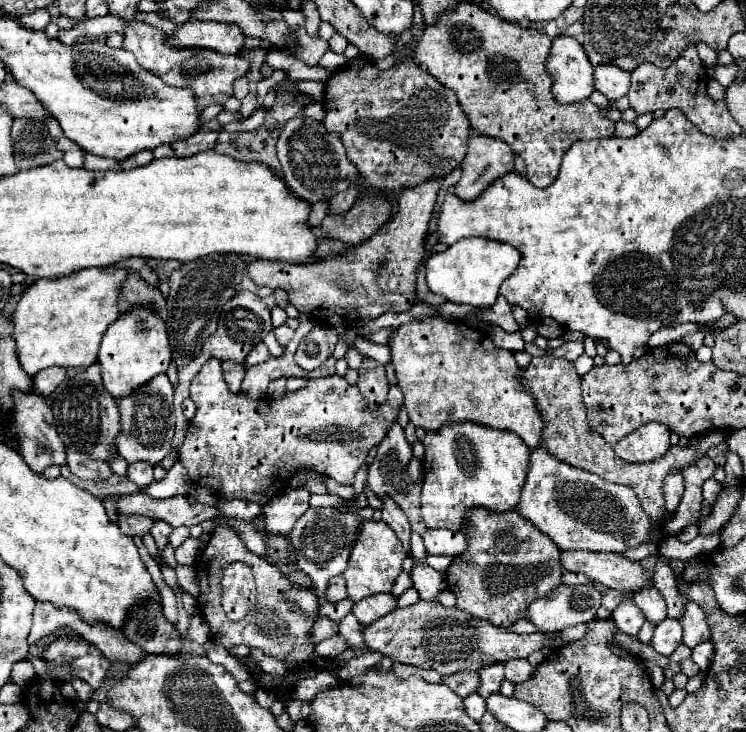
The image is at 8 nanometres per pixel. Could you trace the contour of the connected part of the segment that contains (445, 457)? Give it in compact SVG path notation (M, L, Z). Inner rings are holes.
M450 422L436 432L426 432L424 436L424 482L422 482L422 518L426 528L448 528L460 530L464 520L464 510L472 506L484 506L492 512L514 510L518 496L528 472L530 448L516 432L488 428L476 422Z

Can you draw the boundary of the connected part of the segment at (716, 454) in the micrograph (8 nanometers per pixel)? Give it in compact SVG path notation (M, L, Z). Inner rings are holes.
M722 442L722 444L718 444L718 446L714 446L714 448L710 448L710 452L708 452L708 456L716 462L716 466L724 466L726 462L726 450L728 450L728 446L726 446L726 442Z

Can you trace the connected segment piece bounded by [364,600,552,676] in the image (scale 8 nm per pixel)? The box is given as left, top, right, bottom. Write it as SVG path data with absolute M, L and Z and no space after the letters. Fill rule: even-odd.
M418 600L408 608L392 610L388 616L382 616L374 624L366 626L364 638L370 650L382 652L404 664L434 668L442 676L450 676L460 670L480 670L480 666L486 662L528 658L532 652L552 644L550 636L542 632L514 634L458 608L446 608L438 600Z

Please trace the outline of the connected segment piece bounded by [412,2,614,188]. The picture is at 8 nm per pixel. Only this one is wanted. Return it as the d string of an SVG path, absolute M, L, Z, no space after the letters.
M460 2L456 4L456 8L450 8L448 12L444 10L434 24L424 28L412 52L412 58L420 68L434 74L438 82L456 92L460 106L466 112L470 126L474 130L478 130L484 136L504 140L518 156L524 158L528 166L526 178L538 188L546 188L556 180L562 158L574 142L608 138L614 132L614 122L608 120L600 112L600 108L590 100L580 100L574 104L560 104L558 100L554 100L550 92L552 80L544 66L550 44L552 40L540 30L522 28L512 22L506 22L498 18L494 12L484 10L474 2L472 4Z

